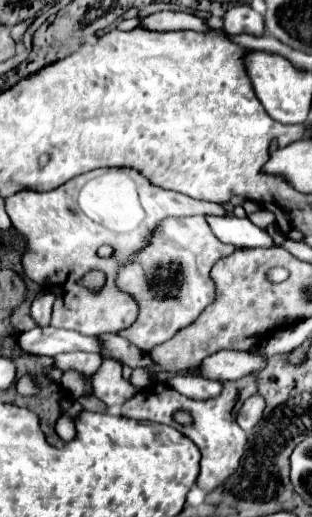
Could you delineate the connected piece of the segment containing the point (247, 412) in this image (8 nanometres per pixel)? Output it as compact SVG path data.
M260 394L250 396L250 398L244 402L244 406L240 408L240 412L238 412L238 424L240 424L244 430L254 428L254 426L260 422L260 418L262 418L264 406L266 406L266 404L264 404L264 398L262 398Z

